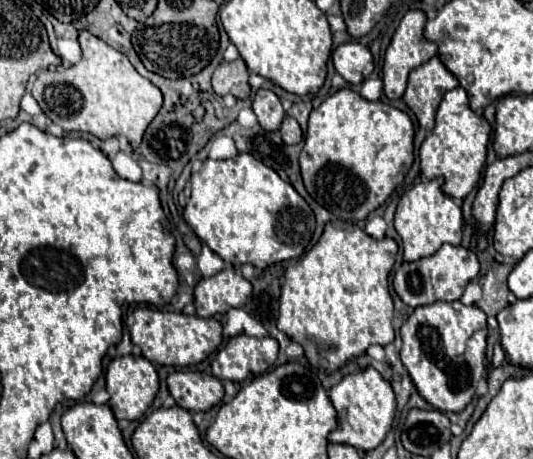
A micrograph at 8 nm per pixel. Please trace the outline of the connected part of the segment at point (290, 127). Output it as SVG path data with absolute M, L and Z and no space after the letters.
M285 117L279 131L283 135L285 145L295 145L295 143L301 141L301 127L299 127L299 123L293 117Z

